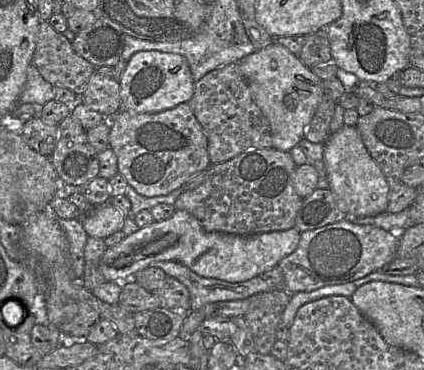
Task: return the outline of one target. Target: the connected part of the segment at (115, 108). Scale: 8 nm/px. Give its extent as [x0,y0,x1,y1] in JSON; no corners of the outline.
[78,70,122,116]

